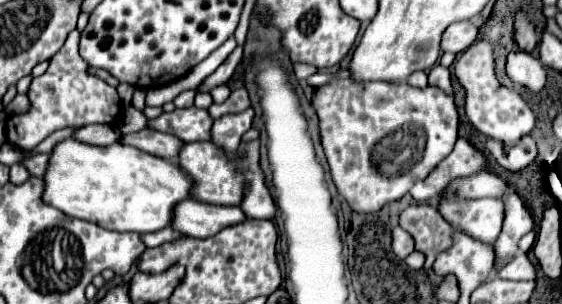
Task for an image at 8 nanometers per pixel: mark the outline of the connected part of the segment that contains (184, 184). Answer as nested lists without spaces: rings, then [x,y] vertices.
[[[64,140],[50,154],[44,182],[42,198],[50,206],[116,232],[158,232],[170,226],[174,206],[192,198],[192,178],[176,162],[126,144],[88,146],[76,140]]]

